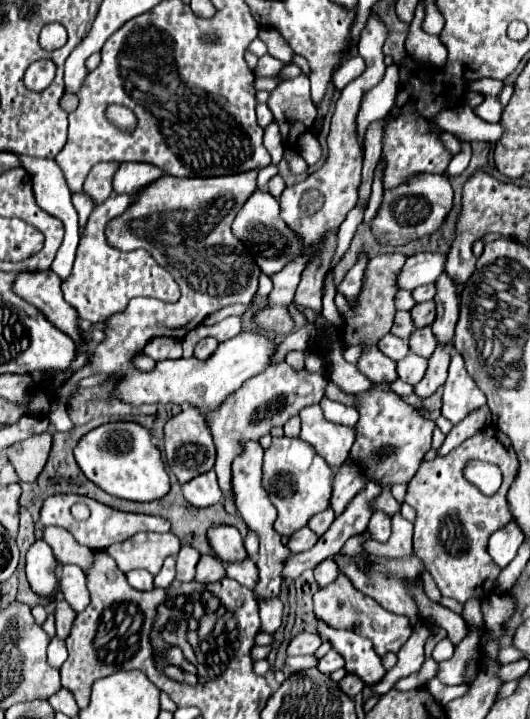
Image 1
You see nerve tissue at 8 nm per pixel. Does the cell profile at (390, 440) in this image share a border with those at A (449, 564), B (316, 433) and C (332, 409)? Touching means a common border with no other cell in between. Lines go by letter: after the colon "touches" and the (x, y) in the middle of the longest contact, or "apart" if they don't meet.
A: touches (415, 472)
B: touches (352, 443)
C: touches (359, 415)

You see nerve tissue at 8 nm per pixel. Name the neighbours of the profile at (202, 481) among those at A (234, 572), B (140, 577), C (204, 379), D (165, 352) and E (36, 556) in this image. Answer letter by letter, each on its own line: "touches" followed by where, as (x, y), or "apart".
A: apart
B: apart
C: apart
D: apart
E: apart

